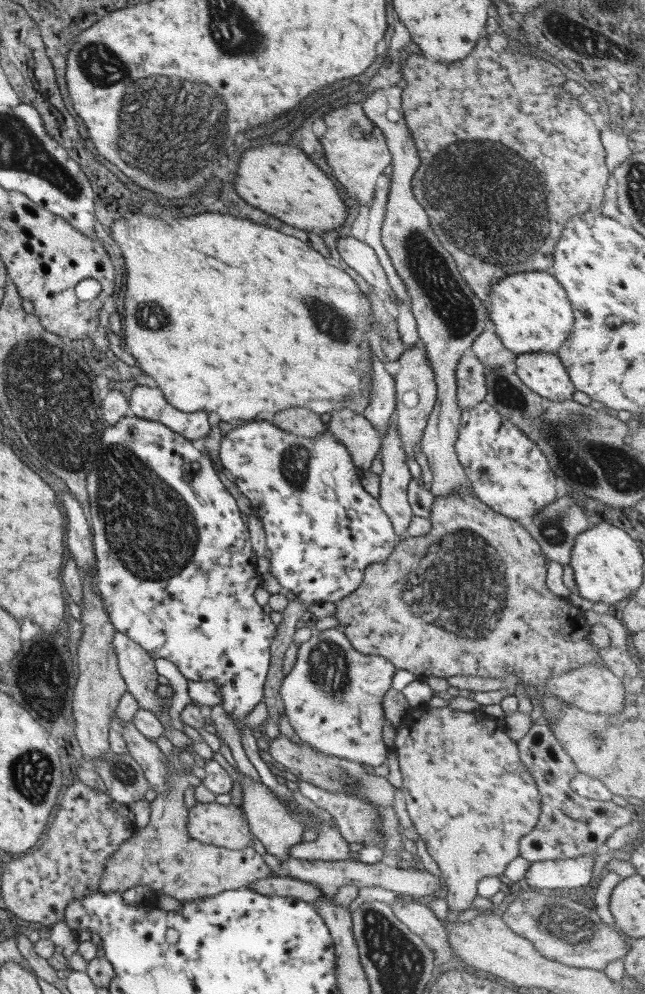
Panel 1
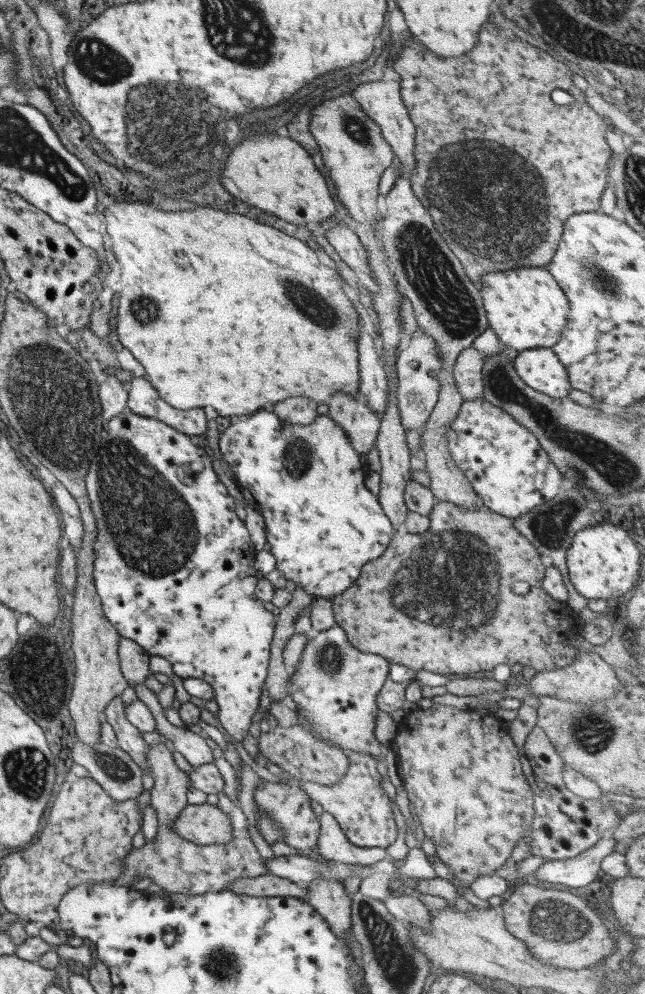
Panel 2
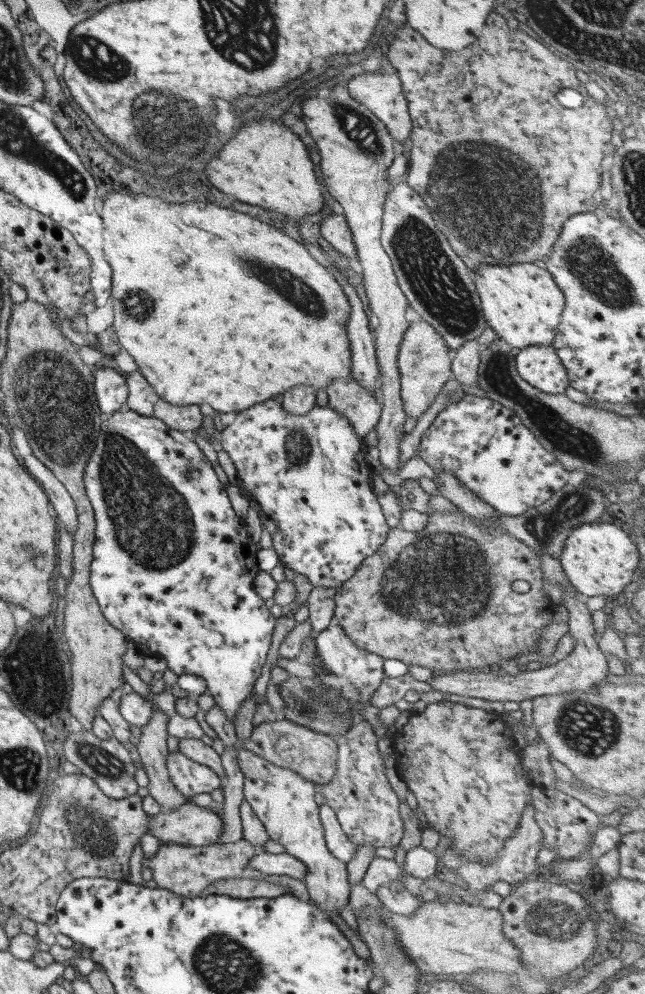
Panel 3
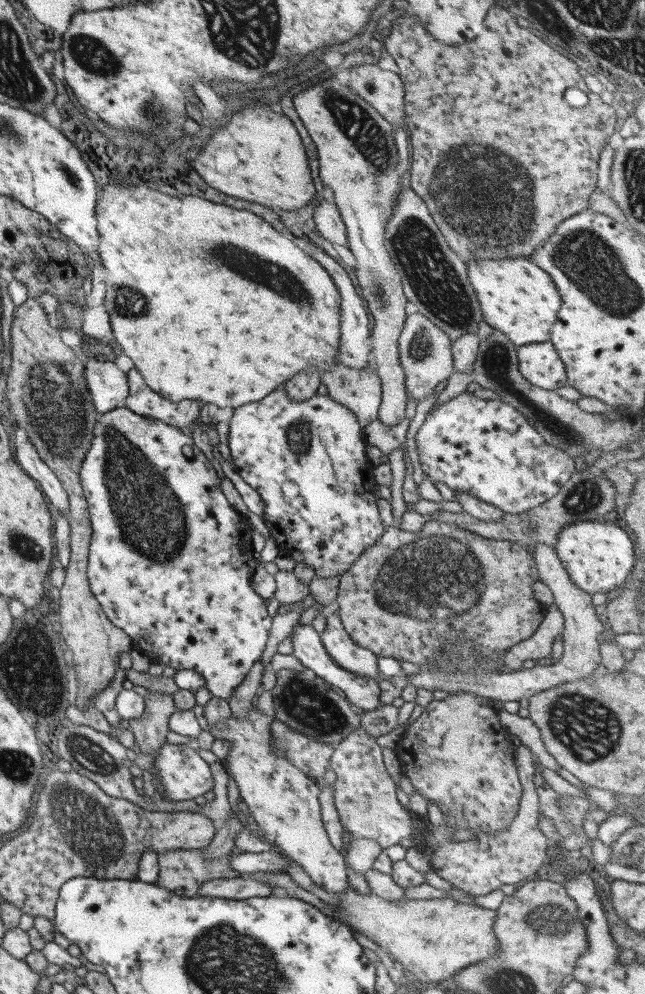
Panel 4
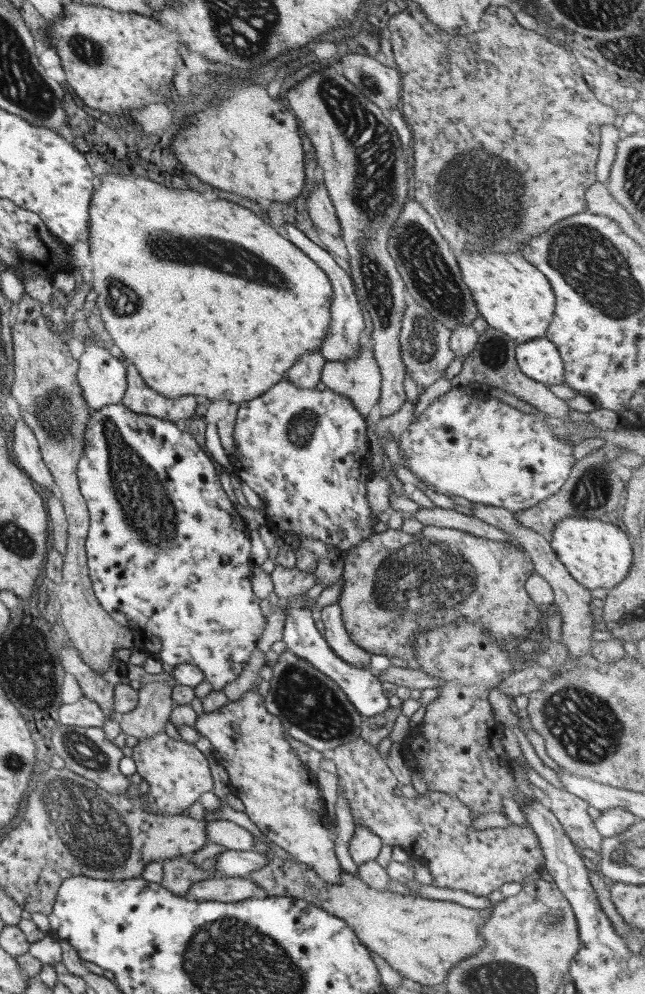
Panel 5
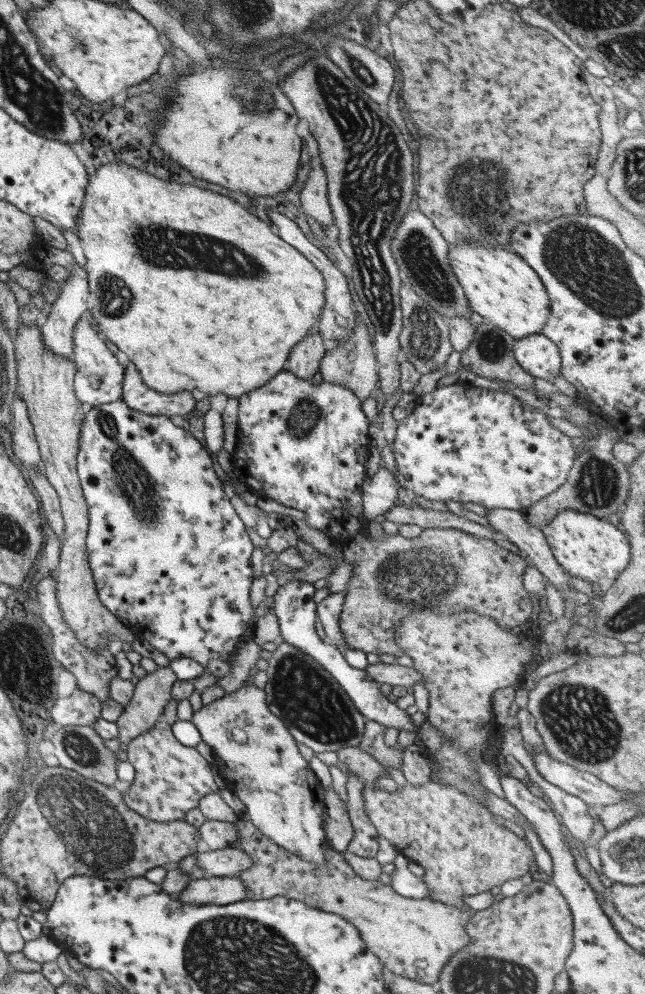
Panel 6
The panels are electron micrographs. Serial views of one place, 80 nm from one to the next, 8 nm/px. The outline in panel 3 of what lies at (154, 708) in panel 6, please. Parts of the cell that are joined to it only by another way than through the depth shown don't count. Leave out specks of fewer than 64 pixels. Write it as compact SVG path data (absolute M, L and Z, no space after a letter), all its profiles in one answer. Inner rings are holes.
M158 708L152 711L149 722L139 726L141 735L135 740L139 760L144 767L147 779L148 794L160 806L161 812L174 811L184 803L184 797L177 792L177 788L169 780L166 760L168 751L165 746L167 740L166 727L169 718Z

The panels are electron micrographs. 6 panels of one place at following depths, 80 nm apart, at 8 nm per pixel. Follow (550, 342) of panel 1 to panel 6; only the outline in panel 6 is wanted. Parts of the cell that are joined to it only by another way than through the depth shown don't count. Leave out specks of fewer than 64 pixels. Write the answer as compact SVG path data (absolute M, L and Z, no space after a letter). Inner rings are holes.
M461 243L449 250L447 258L469 300L471 312L504 330L514 340L541 332L549 315L548 294L537 273L517 253L507 247L483 248Z

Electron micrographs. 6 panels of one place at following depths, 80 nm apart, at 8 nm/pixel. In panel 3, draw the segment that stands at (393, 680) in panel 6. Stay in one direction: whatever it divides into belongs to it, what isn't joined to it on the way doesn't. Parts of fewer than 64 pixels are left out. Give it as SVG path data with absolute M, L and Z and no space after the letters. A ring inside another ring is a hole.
M544 552L540 554L543 560L540 561L543 580L550 583L560 584L565 592L561 598L562 605L567 609L567 628L569 636L573 639L574 646L566 658L559 660L553 666L541 667L531 672L524 671L517 674L489 674L487 671L459 671L459 672L440 672L433 676L431 681L425 681L435 691L447 694L458 694L488 701L498 701L504 703L512 701L521 703L525 700L532 700L537 696L547 696L548 694L571 693L573 691L587 692L599 683L603 683L608 673L607 660L605 654L599 651L595 640L595 631L591 622L591 612L585 607L585 598L579 593L576 597L573 588L567 585L567 578L563 574L560 562Z

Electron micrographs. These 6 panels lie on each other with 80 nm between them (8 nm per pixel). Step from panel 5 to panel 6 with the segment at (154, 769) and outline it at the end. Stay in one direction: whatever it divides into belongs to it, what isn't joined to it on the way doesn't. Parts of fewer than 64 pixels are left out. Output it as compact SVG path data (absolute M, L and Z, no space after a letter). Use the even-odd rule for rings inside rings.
M163 719L126 745L126 760L133 766L135 776L121 796L123 802L142 817L155 822L181 820L188 810L197 807L201 797L218 792L212 765L197 753L195 747L183 746Z

